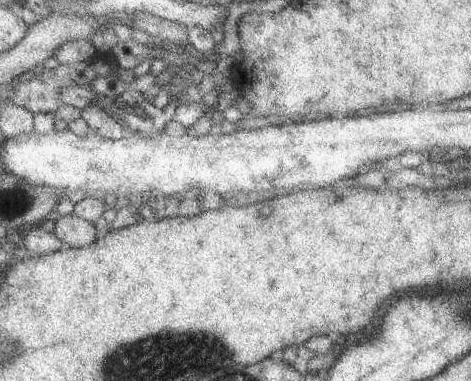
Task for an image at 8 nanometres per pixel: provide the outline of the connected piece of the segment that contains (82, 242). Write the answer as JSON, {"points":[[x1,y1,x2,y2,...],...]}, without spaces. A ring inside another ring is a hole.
{"points":[[75,213,60,216,55,222,55,234,68,247,81,248,98,239,98,232,91,221,82,219]]}

